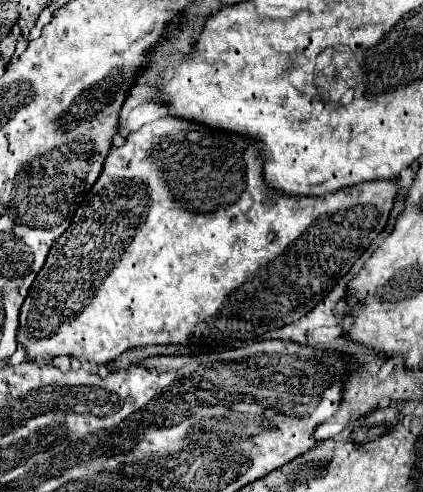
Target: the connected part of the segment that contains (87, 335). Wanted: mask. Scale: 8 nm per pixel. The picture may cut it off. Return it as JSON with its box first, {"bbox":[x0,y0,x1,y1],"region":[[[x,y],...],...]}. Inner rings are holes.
{"bbox":[17,118,397,366],"region":[[[161,118],[151,124],[145,124],[137,132],[129,134],[123,146],[113,146],[109,156],[105,158],[99,180],[87,192],[83,204],[71,220],[71,226],[59,236],[59,240],[49,250],[49,256],[39,270],[35,282],[29,288],[29,294],[21,306],[19,314],[19,332],[17,342],[25,348],[29,360],[45,360],[57,356],[71,356],[79,360],[93,362],[97,366],[107,366],[123,352],[137,346],[207,346],[219,342],[229,344],[231,348],[239,348],[249,340],[265,334],[267,330],[281,328],[305,316],[331,288],[335,280],[347,274],[351,264],[359,258],[365,248],[375,240],[375,236],[385,228],[389,218],[393,198],[397,188],[389,180],[363,182],[349,188],[343,188],[325,198],[307,198],[307,196],[283,196],[263,182],[263,160],[259,160],[259,144],[253,138],[231,134],[223,130],[211,130],[201,124],[191,124],[175,118]],[[273,262],[285,262],[285,270],[273,270]]]}

